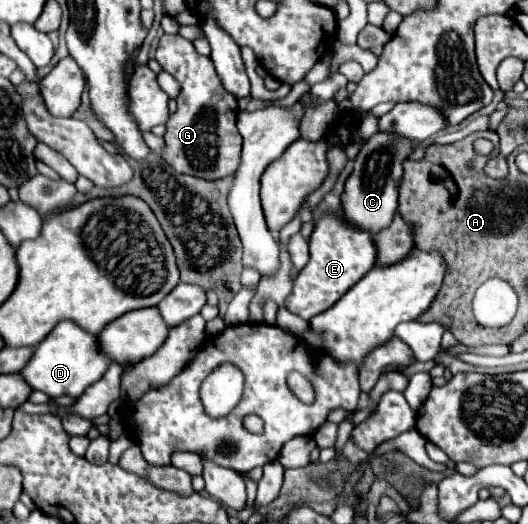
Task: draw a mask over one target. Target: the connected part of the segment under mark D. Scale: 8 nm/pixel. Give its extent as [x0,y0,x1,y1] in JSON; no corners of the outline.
[20,322,110,398]

